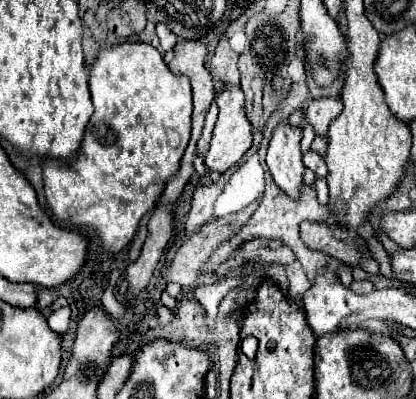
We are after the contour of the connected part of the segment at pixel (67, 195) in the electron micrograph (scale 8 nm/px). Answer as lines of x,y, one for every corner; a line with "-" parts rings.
122,43
102,49
90,69
90,93
94,115
86,127
80,159
72,161
72,165
44,161
44,191
60,223
96,235
102,249
108,255
116,255
132,241
142,215
156,207
166,183
180,169
182,153
190,141
192,93
188,77
174,75
162,55
148,43

